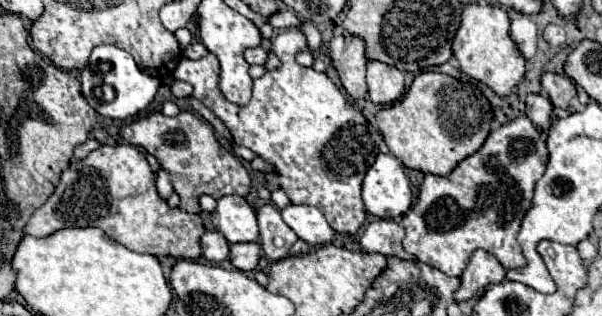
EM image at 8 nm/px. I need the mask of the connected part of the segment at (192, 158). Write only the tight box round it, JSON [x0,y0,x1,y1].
[124,112,250,214]

